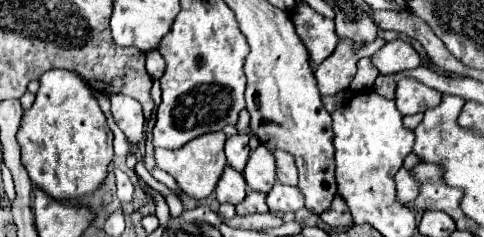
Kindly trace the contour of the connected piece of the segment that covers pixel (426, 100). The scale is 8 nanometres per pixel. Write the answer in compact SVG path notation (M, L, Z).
M398 78L396 88L396 108L404 116L412 116L418 112L426 112L428 108L434 108L440 104L442 94L420 84L414 78Z

